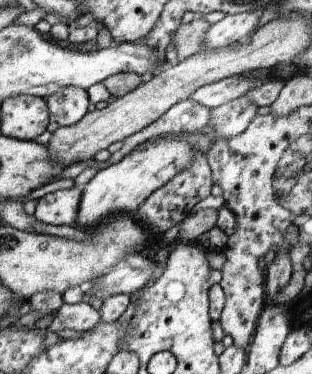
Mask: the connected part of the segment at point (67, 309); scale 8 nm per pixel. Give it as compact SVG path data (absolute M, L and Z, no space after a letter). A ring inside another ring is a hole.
M87 300L69 305L63 303L47 330L56 333L61 330L75 330L83 333L97 326L100 320L99 311L89 305Z

